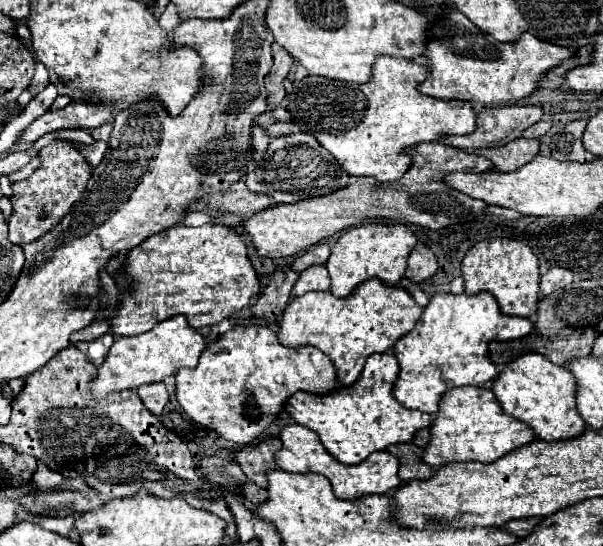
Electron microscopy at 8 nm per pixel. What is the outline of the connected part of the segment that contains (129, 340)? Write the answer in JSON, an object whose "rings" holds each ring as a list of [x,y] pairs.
{"rings":[[[179,315],[157,323],[147,333],[133,335],[133,337],[119,337],[109,349],[105,363],[99,367],[97,379],[91,381],[91,391],[95,399],[105,399],[113,391],[137,389],[139,385],[159,383],[165,377],[175,375],[177,369],[197,367],[197,361],[205,351],[205,345],[207,345],[205,337],[199,331],[195,331],[185,321],[185,317],[179,317]]]}

